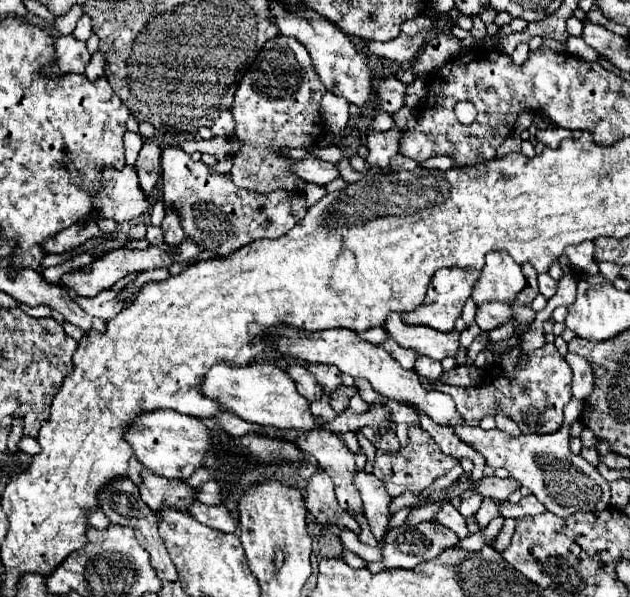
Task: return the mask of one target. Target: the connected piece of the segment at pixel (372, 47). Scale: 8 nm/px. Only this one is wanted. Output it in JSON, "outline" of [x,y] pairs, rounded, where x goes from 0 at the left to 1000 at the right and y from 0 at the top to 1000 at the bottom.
{"outline":[[[673,54],[663,57],[663,60],[657,60],[657,64],[635,57],[629,67],[587,70],[587,74],[584,74],[584,84],[587,84],[594,94],[603,94],[603,97],[610,97],[610,101],[641,107],[641,104],[651,104],[651,101],[667,87],[667,80],[673,77],[673,70],[676,70],[676,57],[673,57]]]}

